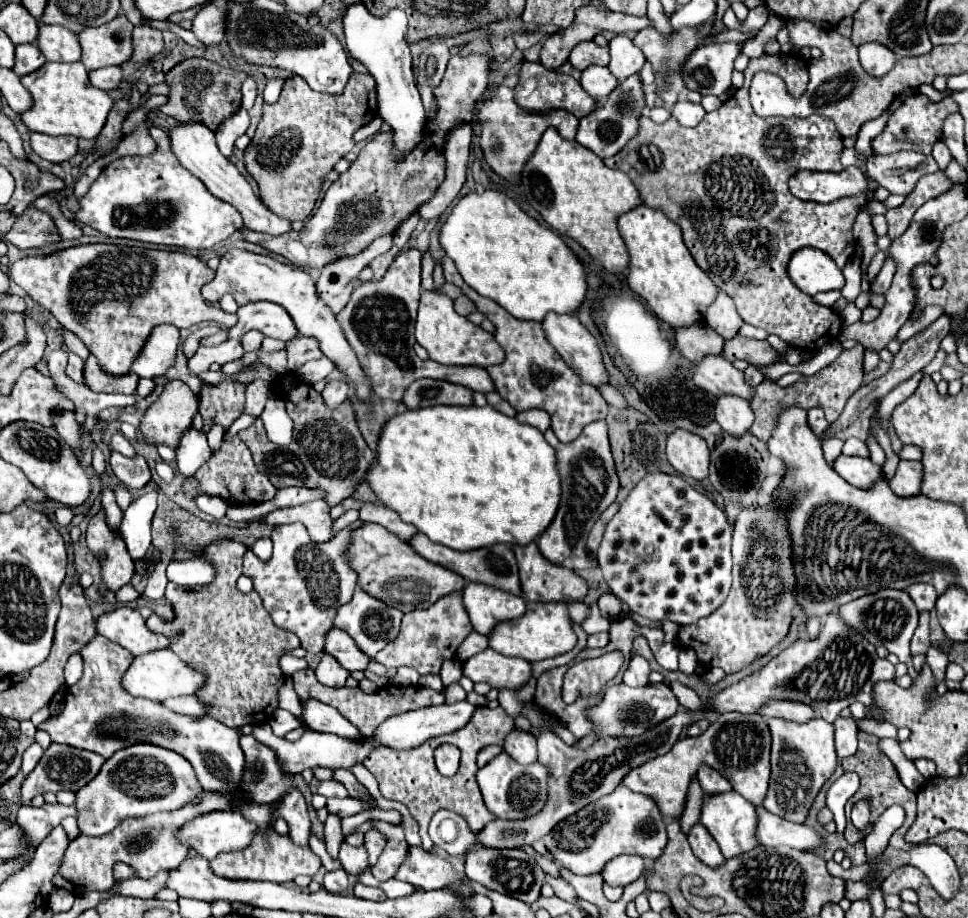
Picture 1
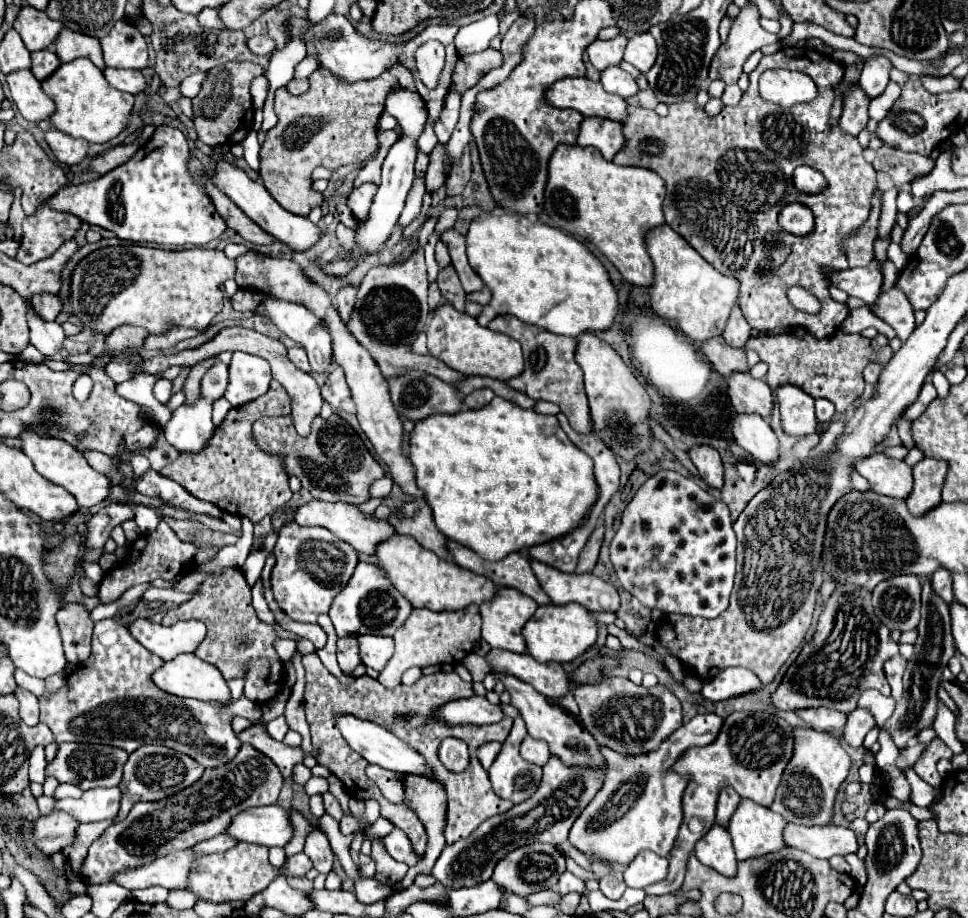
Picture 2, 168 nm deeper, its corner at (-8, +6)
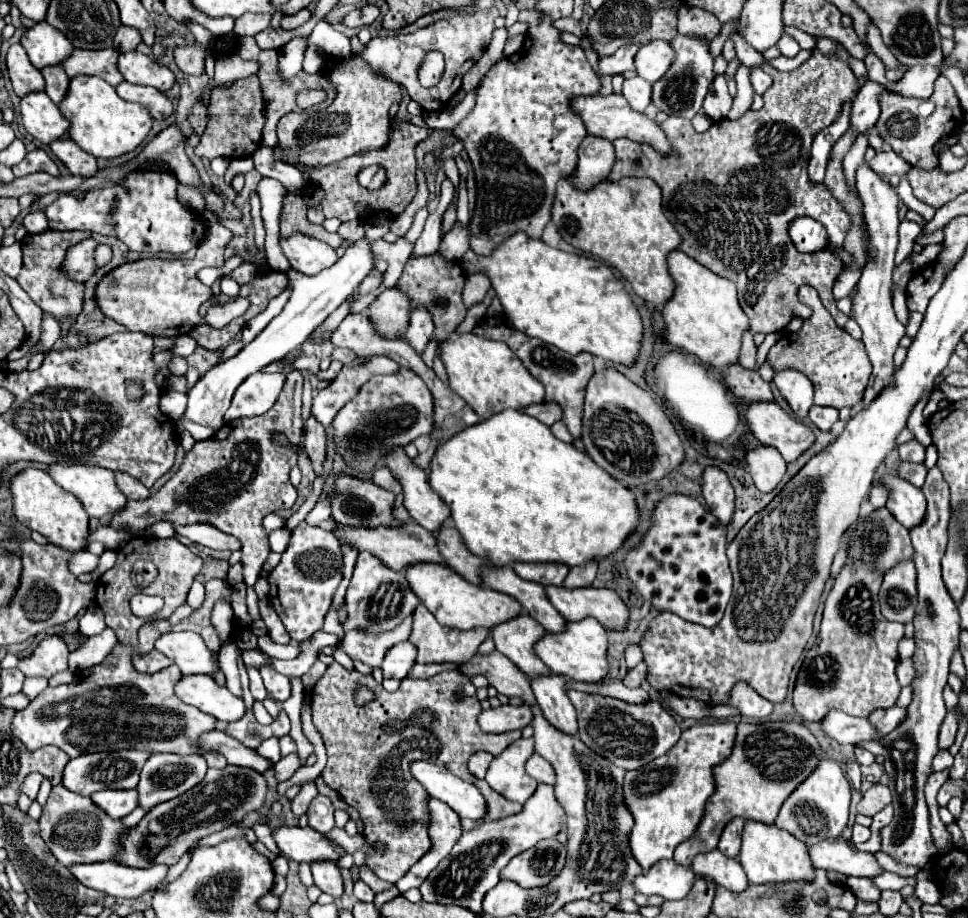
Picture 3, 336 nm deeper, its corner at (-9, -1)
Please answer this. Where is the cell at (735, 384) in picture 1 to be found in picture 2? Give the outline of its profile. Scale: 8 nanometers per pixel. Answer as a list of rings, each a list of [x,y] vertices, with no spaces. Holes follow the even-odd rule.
[[[731,373],[725,377],[727,395],[737,413],[759,413],[761,417],[769,417],[775,405],[773,393],[763,379],[753,379],[749,373]]]

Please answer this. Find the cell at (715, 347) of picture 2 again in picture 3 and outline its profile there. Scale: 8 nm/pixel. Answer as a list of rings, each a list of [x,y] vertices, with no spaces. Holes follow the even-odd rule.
[[[732,364],[726,370],[726,384],[732,394],[746,402],[774,402],[770,384],[764,382],[758,370],[746,370],[740,364]]]

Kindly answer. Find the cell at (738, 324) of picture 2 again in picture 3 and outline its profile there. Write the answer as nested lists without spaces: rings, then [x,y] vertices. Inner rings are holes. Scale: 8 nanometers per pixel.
[[[746,332],[744,334],[744,342],[742,342],[742,350],[740,350],[740,364],[744,368],[750,368],[750,370],[758,368],[758,364],[756,364],[756,350],[758,350],[758,346],[754,344],[752,334]]]

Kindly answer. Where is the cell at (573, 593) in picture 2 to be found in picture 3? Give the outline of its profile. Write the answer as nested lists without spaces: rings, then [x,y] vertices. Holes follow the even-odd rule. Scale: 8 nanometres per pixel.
[[[548,586],[546,594],[552,606],[568,620],[580,622],[582,618],[596,618],[608,630],[626,630],[628,608],[614,590],[606,588],[574,588]]]

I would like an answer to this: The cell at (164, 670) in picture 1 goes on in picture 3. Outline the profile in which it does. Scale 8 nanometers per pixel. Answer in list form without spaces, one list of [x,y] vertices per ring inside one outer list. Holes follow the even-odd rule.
[[[184,676],[176,684],[176,694],[186,704],[198,706],[216,720],[236,722],[246,714],[244,700],[234,696],[226,686],[218,686],[210,676]]]

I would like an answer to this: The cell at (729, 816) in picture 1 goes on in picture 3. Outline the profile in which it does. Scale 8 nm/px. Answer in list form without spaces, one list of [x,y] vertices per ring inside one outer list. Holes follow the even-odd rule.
[[[746,822],[742,834],[742,850],[738,856],[748,880],[752,884],[774,884],[774,882],[812,882],[814,866],[810,864],[808,846],[798,842],[786,830],[766,826],[762,822]]]

